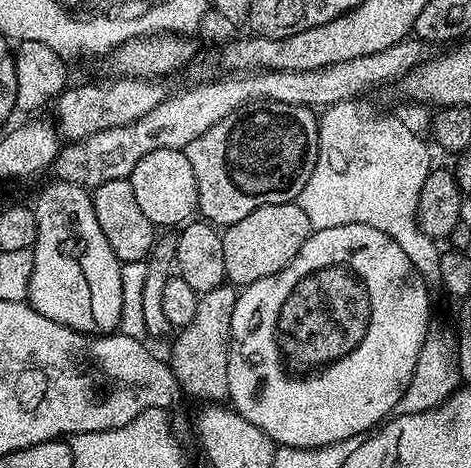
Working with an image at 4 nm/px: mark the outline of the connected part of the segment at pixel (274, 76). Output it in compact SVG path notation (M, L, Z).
M410 38L395 46L387 46L387 50L379 50L379 54L351 58L348 62L335 62L335 66L319 70L225 74L220 77L222 80L209 80L186 92L168 95L159 106L155 106L155 110L151 110L151 114L143 114L143 118L127 126L99 130L99 134L66 143L58 152L51 172L56 179L79 184L86 190L94 190L116 179L128 180L139 158L155 150L184 150L188 144L195 142L195 138L199 138L199 134L207 134L215 122L223 122L223 118L240 113L258 102L324 110L364 97L361 96L364 92L381 88L392 80L400 81L408 76L412 68L425 63L430 56L430 45L424 40Z

